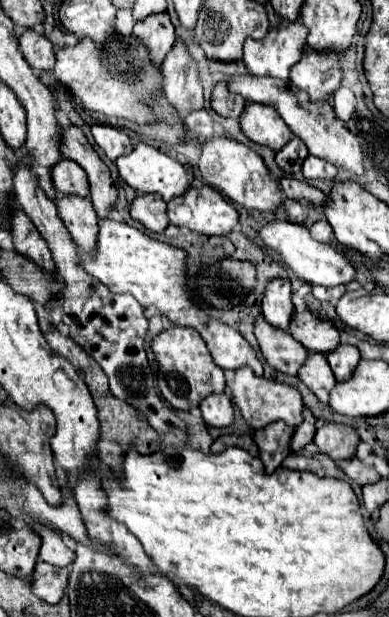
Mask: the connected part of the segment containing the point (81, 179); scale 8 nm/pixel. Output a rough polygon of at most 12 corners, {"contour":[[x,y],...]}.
{"contour":[[69,159],[55,165],[59,195],[89,197],[85,171]]}

